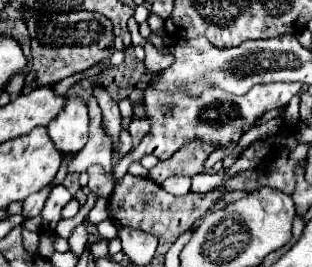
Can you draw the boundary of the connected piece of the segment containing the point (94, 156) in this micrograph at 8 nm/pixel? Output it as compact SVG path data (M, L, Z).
M94 96L88 100L88 110L90 110L88 114L90 116L90 140L84 146L84 150L80 150L80 154L72 158L68 172L84 172L92 164L100 164L104 166L106 174L110 177L112 176L112 142L102 130L102 112Z

